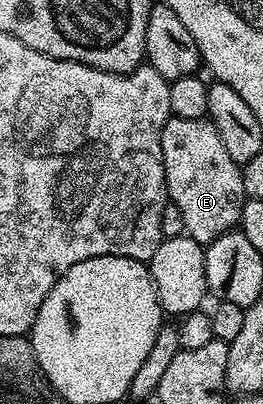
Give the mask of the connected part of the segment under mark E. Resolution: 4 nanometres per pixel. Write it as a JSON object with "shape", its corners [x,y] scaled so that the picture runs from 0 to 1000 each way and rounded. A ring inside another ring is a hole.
{"shape":[[[654,287],[627,302],[612,332],[612,381],[627,411],[635,480],[658,515],[681,522],[696,542],[707,582],[776,609],[806,604],[840,579],[882,572],[905,557],[939,473],[924,458],[924,418],[886,391],[871,391],[856,359],[840,354],[840,332],[806,312],[798,295],[688,292]]]}

